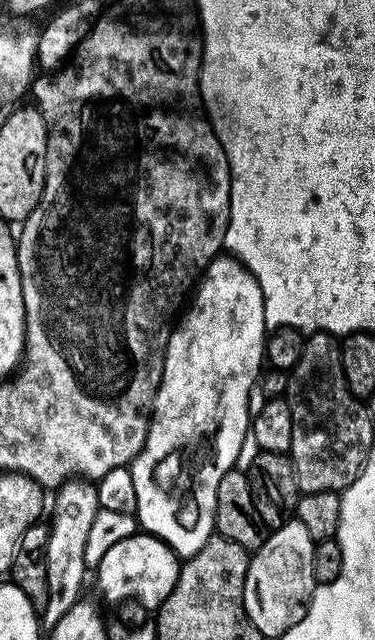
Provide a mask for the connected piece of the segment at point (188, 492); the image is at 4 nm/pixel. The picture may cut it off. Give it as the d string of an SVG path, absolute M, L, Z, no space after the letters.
M233 255L222 256L215 256L214 260L202 270L196 284L193 286L192 296L185 306L184 315L179 316L176 324L171 328L170 338L166 344L166 358L162 364L162 382L154 396L152 412L149 414L148 424L139 451L128 466L132 479L136 483L137 524L145 532L151 533L154 537L159 537L167 547L174 550L174 553L180 559L196 555L196 551L210 537L215 536L214 512L216 511L216 491L218 490L220 479L224 479L227 471L237 466L240 447L244 443L246 436L251 432L250 390L255 388L256 382L259 380L260 372L258 373L258 368L264 365L266 356L268 326L266 316L264 315L264 297L260 291L260 283L237 257Z

